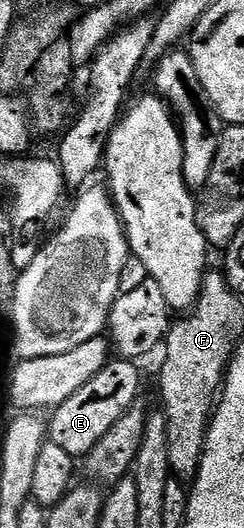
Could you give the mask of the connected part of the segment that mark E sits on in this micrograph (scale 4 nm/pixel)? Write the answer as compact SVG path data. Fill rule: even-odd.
M133 361L118 362L106 363L99 374L91 377L91 381L87 381L87 385L79 389L79 393L72 394L67 401L52 408L53 420L48 420L47 435L55 445L67 449L67 453L75 457L86 456L123 417L132 403L139 399L143 376L137 371Z

